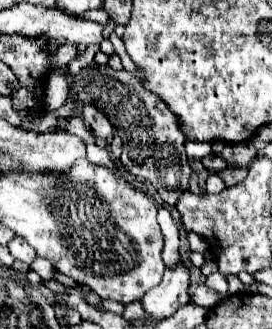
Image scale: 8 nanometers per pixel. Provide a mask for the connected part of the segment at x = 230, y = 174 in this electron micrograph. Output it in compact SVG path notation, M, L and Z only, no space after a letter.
M228 165L228 167L222 169L222 171L218 171L218 175L220 175L222 181L226 183L226 187L236 185L236 183L242 183L242 181L246 179L246 173L248 173L248 169L240 169L240 167L232 167L232 165Z

